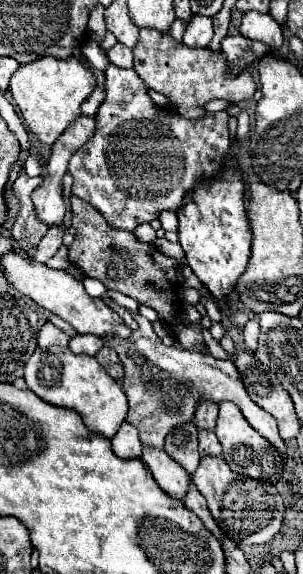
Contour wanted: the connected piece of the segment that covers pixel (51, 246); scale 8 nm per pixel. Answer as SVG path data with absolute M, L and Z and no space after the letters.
M60 226L48 228L46 236L38 244L38 252L34 254L34 260L44 264L48 258L52 258L56 254L56 250L62 246L62 236L64 236L64 228L60 228Z

